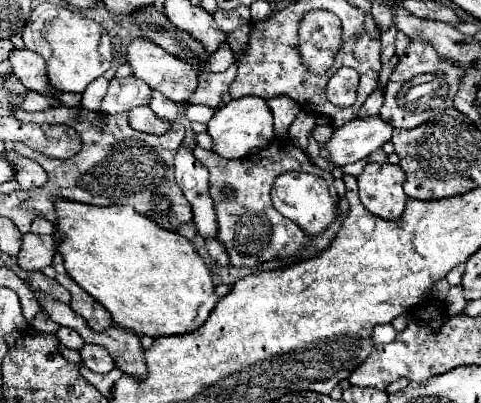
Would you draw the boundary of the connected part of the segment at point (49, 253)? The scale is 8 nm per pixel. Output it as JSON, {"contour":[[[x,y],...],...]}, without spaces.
{"contour":[[[26,233],[22,237],[22,249],[18,253],[18,265],[26,271],[42,271],[52,265],[56,253],[54,235],[34,235]]]}

